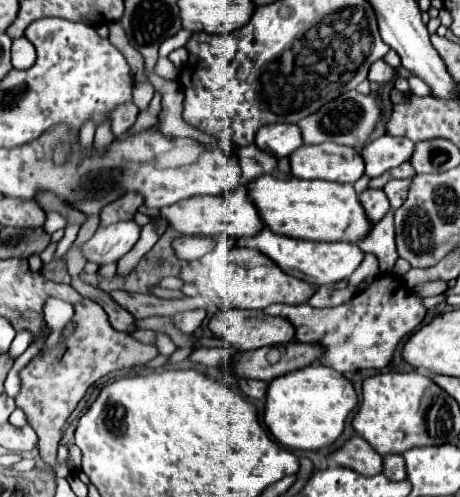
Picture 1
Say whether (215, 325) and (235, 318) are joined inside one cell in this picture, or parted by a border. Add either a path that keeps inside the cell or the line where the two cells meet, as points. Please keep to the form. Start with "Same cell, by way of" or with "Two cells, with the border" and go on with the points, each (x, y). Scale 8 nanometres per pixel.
Same cell, by way of (224, 318)

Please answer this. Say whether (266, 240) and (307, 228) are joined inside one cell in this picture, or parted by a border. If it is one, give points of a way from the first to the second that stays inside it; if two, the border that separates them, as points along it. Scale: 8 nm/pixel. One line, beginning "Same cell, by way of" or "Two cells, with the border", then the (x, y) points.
Two cells, with the border (265, 228), (281, 236), (293, 237), (293, 240), (317, 241), (318, 243), (347, 241), (349, 244), (357, 244)

